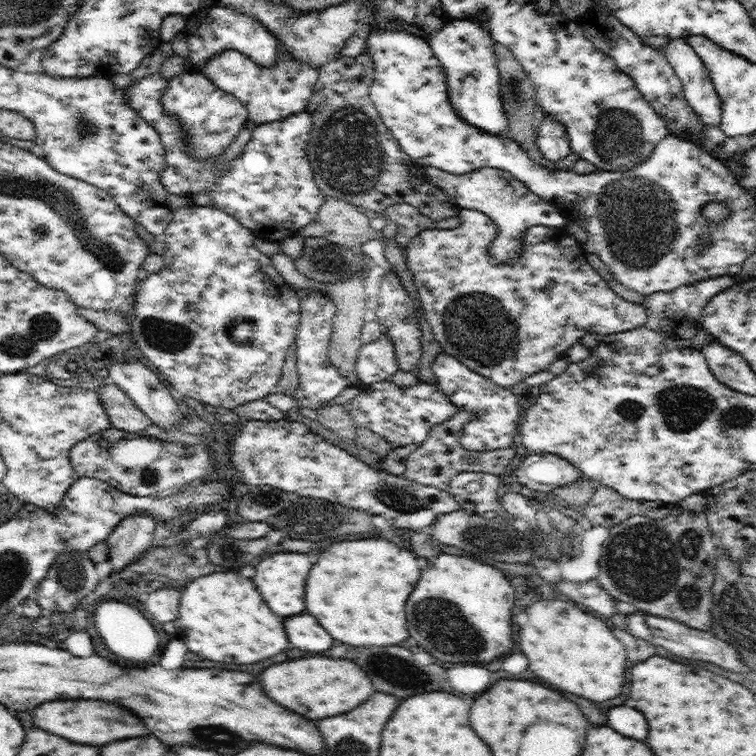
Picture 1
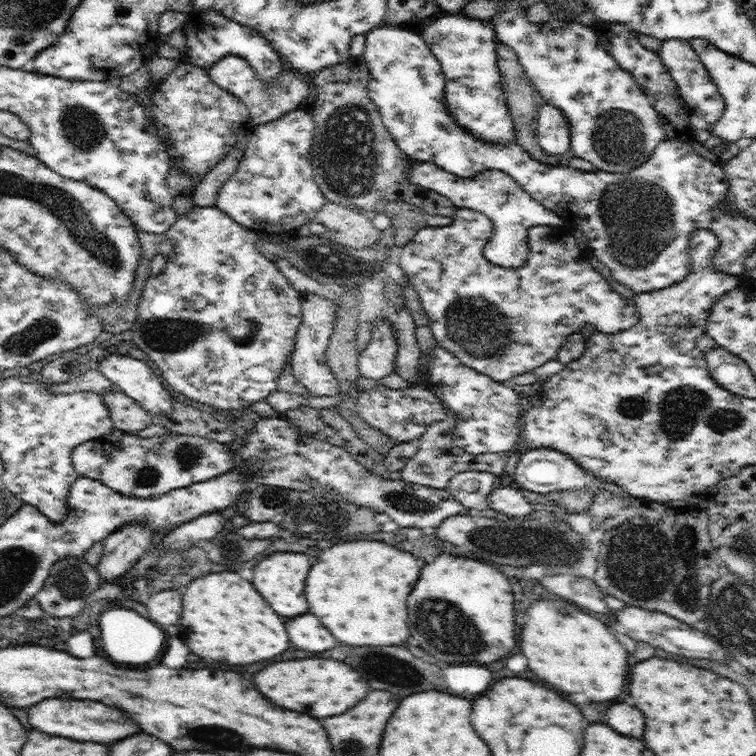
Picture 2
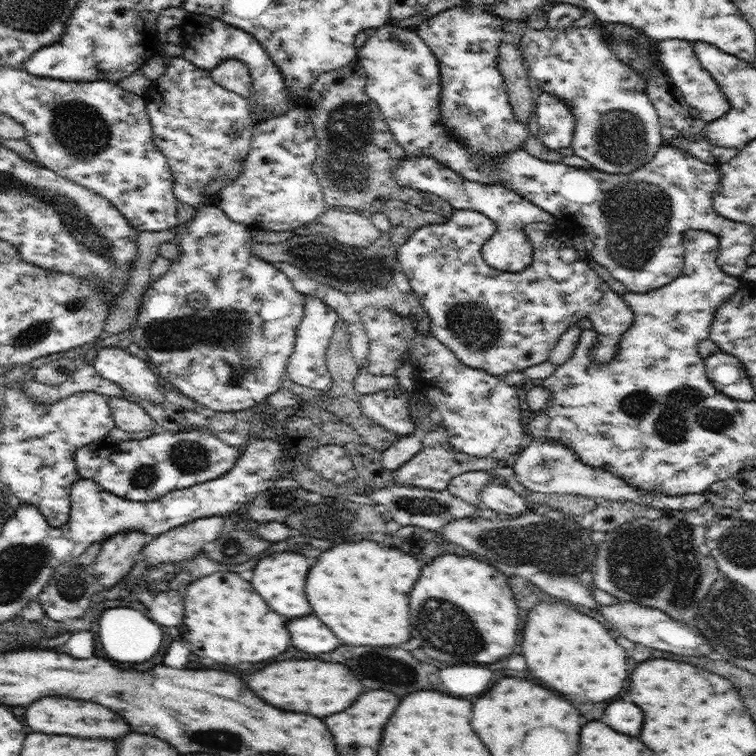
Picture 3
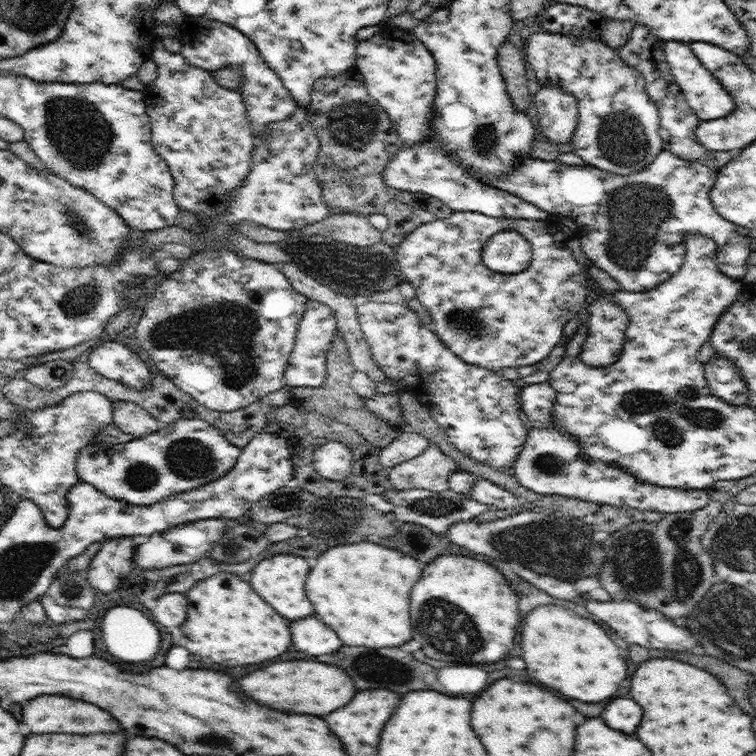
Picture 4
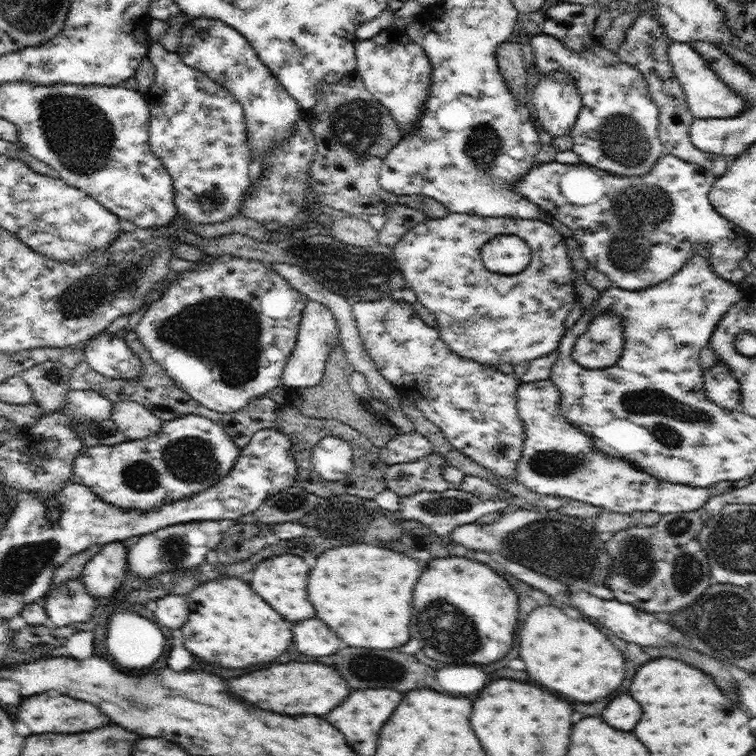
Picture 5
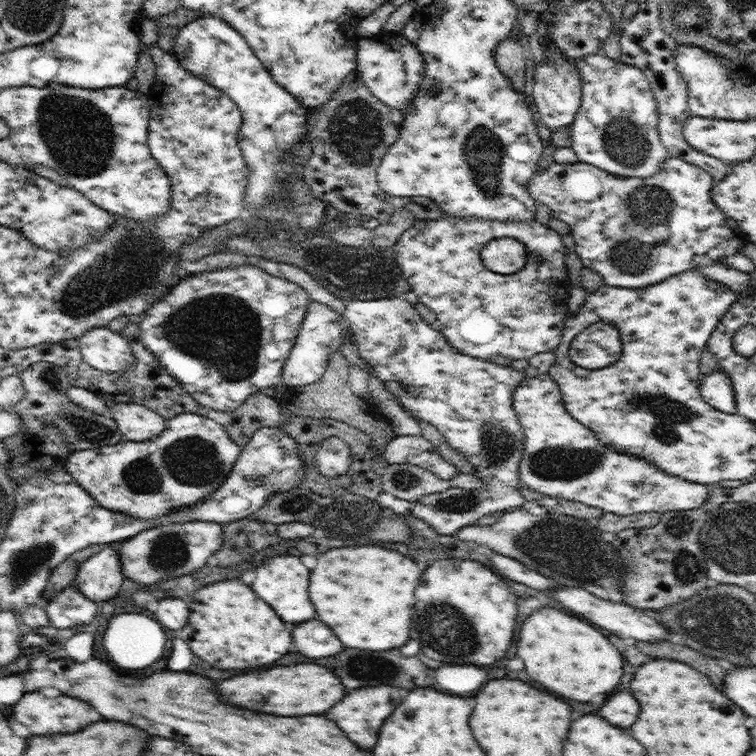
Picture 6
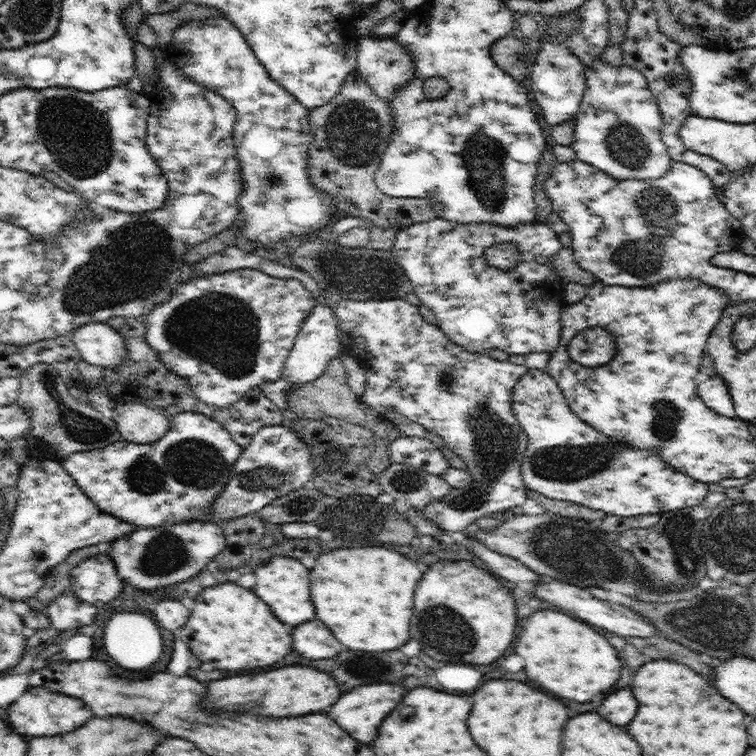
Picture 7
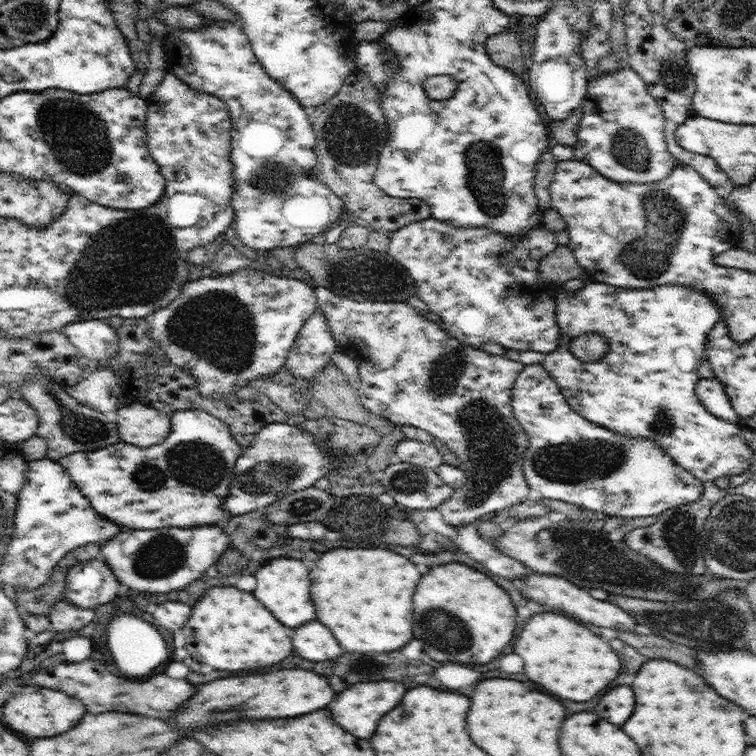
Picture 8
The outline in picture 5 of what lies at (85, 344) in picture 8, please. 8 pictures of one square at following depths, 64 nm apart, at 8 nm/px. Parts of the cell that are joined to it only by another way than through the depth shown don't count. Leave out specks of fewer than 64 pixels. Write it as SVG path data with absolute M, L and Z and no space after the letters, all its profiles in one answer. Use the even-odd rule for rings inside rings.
M103 331L93 336L82 352L84 360L98 373L110 378L139 378L141 358L125 342L122 334Z

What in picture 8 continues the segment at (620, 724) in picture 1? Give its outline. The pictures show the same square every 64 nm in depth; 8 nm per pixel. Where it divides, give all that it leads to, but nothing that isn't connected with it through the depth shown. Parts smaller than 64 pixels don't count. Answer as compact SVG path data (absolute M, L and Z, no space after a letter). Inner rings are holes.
M618 686L610 690L594 710L598 716L612 724L624 724L634 712L634 694L630 686Z

